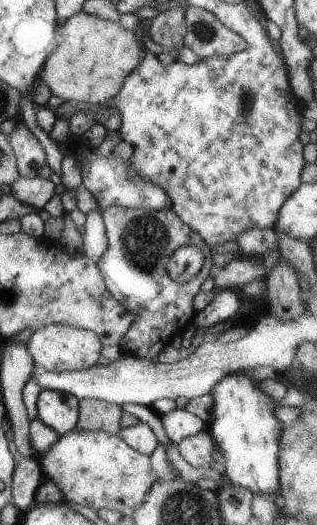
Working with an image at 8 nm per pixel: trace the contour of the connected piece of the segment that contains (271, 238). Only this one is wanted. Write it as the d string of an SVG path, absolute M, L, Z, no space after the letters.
M274 227L268 229L250 228L244 230L234 240L240 245L241 256L264 257L270 251L279 249L278 232Z

